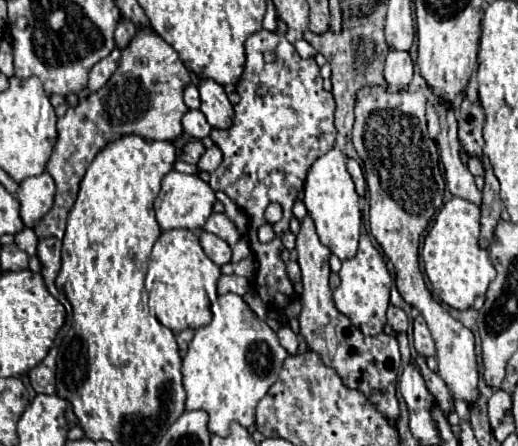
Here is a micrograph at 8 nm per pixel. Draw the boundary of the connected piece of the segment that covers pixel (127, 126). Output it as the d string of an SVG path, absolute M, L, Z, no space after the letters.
M140 27L136 35L132 37L130 45L122 49L122 59L114 75L110 77L108 85L102 87L96 93L90 93L84 101L80 101L76 107L70 107L62 119L58 119L58 143L54 147L54 153L46 165L46 171L50 171L54 183L56 183L56 203L52 211L34 227L34 233L44 239L44 237L64 237L66 229L66 219L70 209L76 203L78 187L80 181L88 169L88 165L94 161L94 157L112 141L122 139L126 135L140 135L142 139L158 139L158 141L170 141L174 143L182 133L182 117L188 113L188 107L184 103L184 87L190 85L190 73L180 61L178 53L164 41L152 27Z

